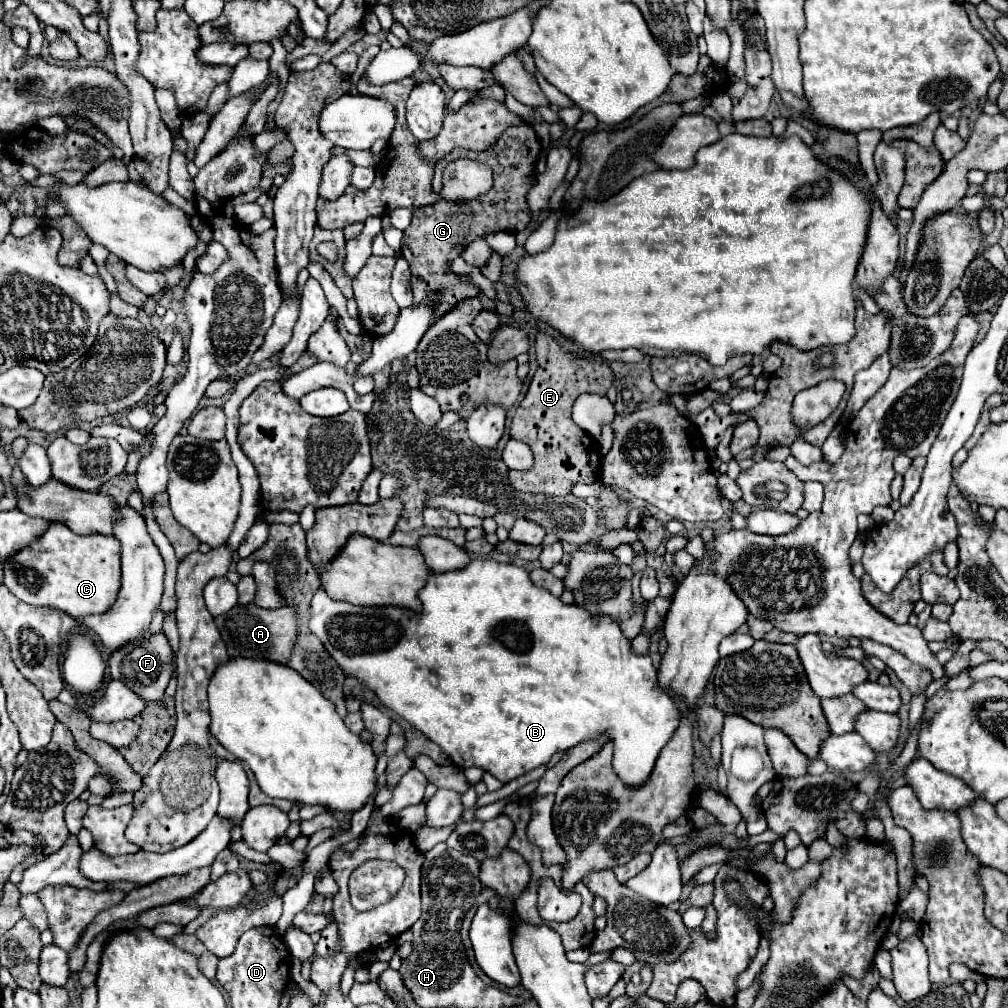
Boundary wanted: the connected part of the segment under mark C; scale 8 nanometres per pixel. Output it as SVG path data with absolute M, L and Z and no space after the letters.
M61 522L51 526L29 546L3 560L3 584L19 600L31 606L49 606L73 618L101 614L115 602L121 574L121 546L115 536L79 536Z

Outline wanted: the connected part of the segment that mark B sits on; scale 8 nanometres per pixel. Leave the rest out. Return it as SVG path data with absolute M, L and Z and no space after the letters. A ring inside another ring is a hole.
M473 558L465 568L451 570L451 572L441 572L441 574L431 574L427 578L427 584L421 590L421 612L411 612L399 606L355 606L349 602L339 602L331 600L321 588L313 594L311 606L309 606L309 630L323 642L331 658L339 664L345 676L355 676L363 686L373 690L377 698L383 702L385 708L407 720L413 728L421 730L431 742L441 746L441 750L453 760L455 766L461 770L469 766L477 766L489 774L493 774L497 780L503 784L531 772L533 768L547 764L551 756L557 750L569 750L571 746L577 746L583 740L595 738L601 732L607 730L609 740L615 744L613 752L613 766L615 772L619 772L619 778L627 782L627 786L641 786L647 776L651 774L655 760L661 752L661 748L667 744L669 736L675 732L679 726L679 708L675 702L663 694L657 688L657 670L653 670L653 662L649 656L637 656L631 652L629 640L623 636L621 644L621 630L619 624L613 622L607 616L593 618L587 614L587 610L573 606L573 604L563 604L559 598L555 598L547 590L539 590L531 580L525 568L519 568L515 564L501 564L495 560L483 560L483 558Z

